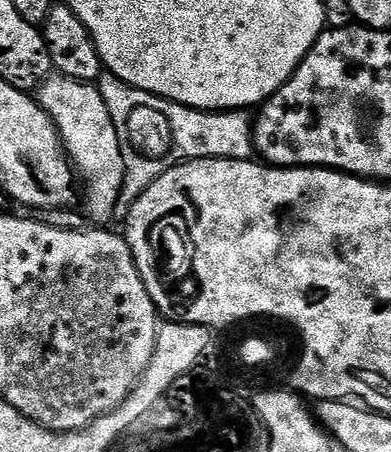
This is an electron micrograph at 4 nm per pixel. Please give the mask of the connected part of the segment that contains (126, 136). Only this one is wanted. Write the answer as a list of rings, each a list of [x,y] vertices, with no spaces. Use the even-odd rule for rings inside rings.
[[[107,72],[101,73],[98,89],[102,100],[106,100],[106,109],[110,112],[110,120],[114,120],[118,144],[122,148],[124,187],[120,193],[121,203],[136,202],[158,176],[193,158],[248,160],[253,157],[253,119],[243,110],[195,110],[142,92]]]

